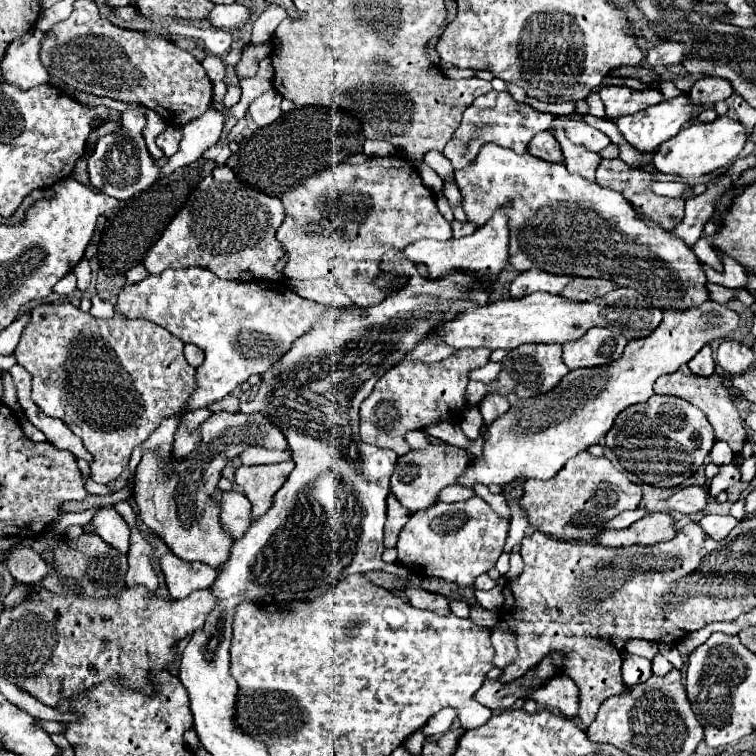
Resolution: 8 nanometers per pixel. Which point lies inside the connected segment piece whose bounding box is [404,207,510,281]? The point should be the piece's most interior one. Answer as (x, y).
(485, 253)

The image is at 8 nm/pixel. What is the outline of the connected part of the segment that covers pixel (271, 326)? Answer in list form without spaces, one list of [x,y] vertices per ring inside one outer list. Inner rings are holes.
[[[204,267],[166,269],[160,275],[148,275],[134,285],[126,285],[118,295],[116,309],[128,319],[142,317],[168,329],[184,343],[198,345],[206,355],[200,369],[196,369],[194,397],[188,399],[178,415],[166,417],[158,431],[144,441],[144,449],[160,449],[160,455],[166,459],[172,449],[172,433],[186,413],[230,395],[232,389],[244,383],[252,373],[262,375],[324,311],[336,311],[294,295],[284,283],[260,279],[248,283],[224,281]]]

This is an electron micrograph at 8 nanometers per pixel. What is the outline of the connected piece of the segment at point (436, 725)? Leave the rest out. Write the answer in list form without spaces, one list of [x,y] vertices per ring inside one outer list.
[[[446,707],[446,709],[442,709],[442,711],[438,711],[428,723],[426,723],[426,727],[422,727],[422,731],[424,731],[424,735],[426,737],[430,737],[430,735],[434,735],[434,733],[446,733],[448,729],[450,729],[450,725],[452,725],[452,721],[458,717],[458,711],[454,711],[454,707]]]

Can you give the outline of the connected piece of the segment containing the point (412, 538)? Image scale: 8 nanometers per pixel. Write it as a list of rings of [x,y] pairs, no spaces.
[[[480,497],[462,503],[438,503],[410,515],[396,543],[398,563],[420,577],[442,577],[460,587],[472,587],[478,575],[494,567],[504,549],[506,535],[508,521],[498,517]]]

